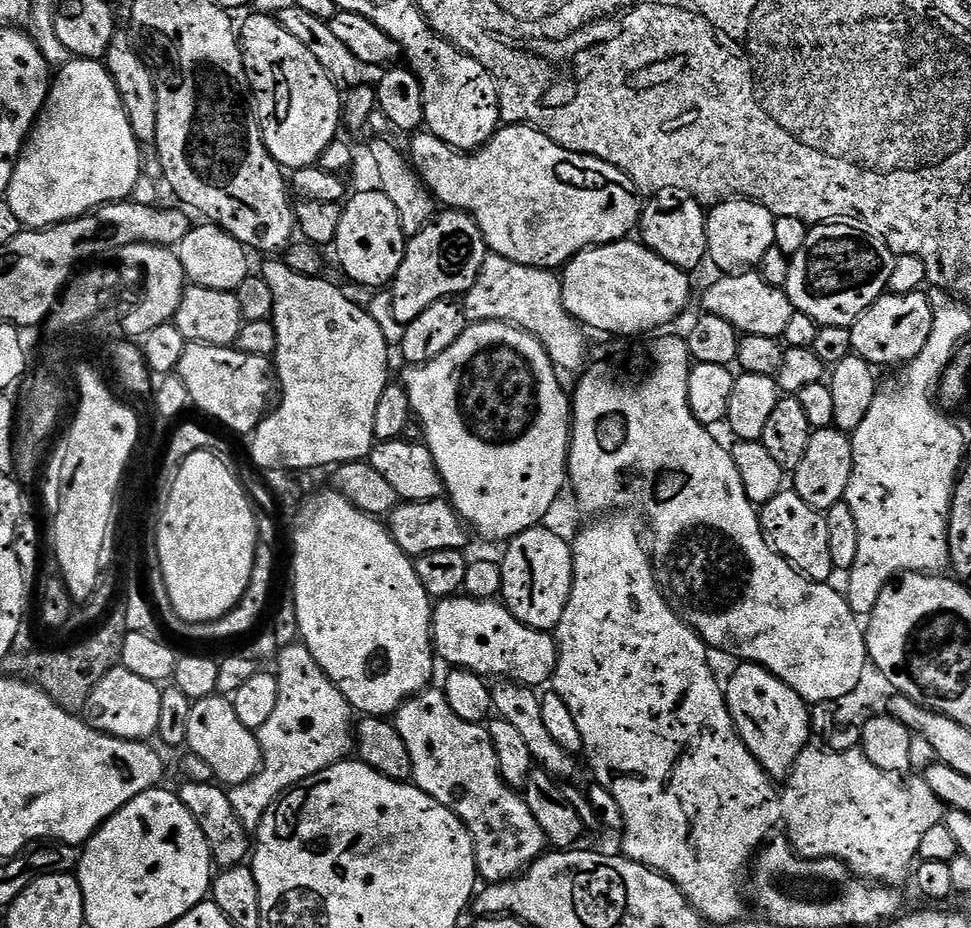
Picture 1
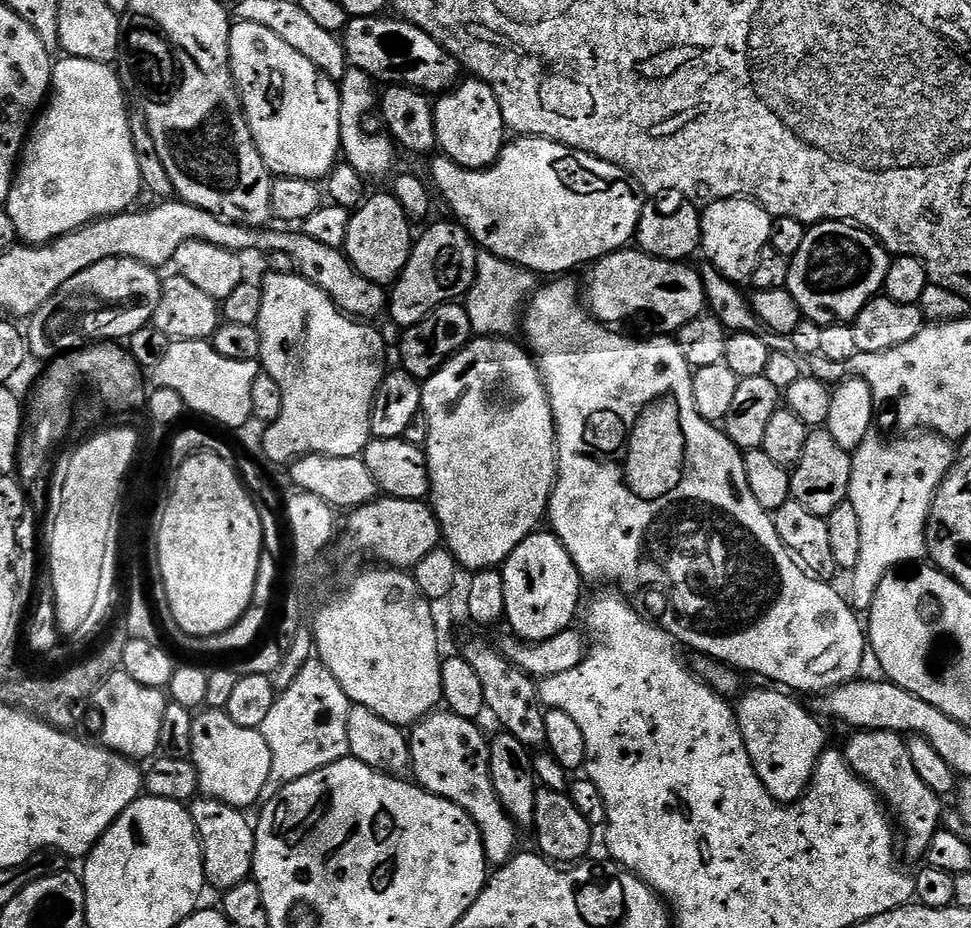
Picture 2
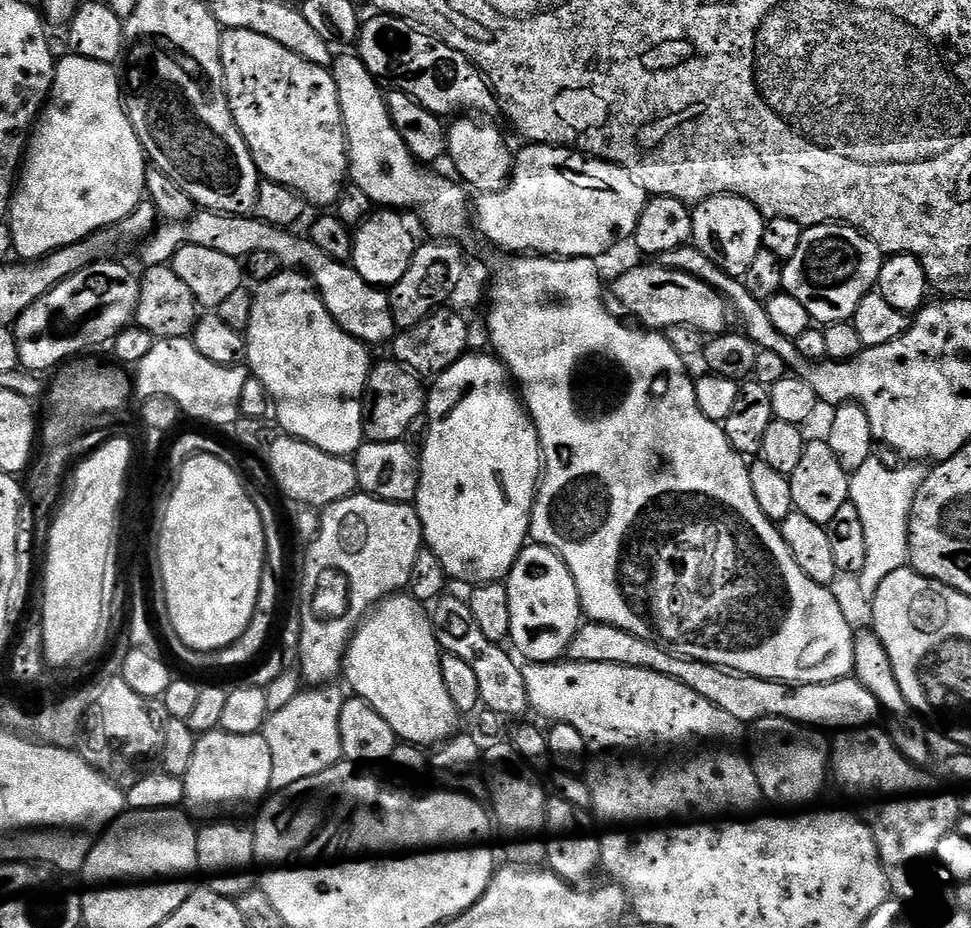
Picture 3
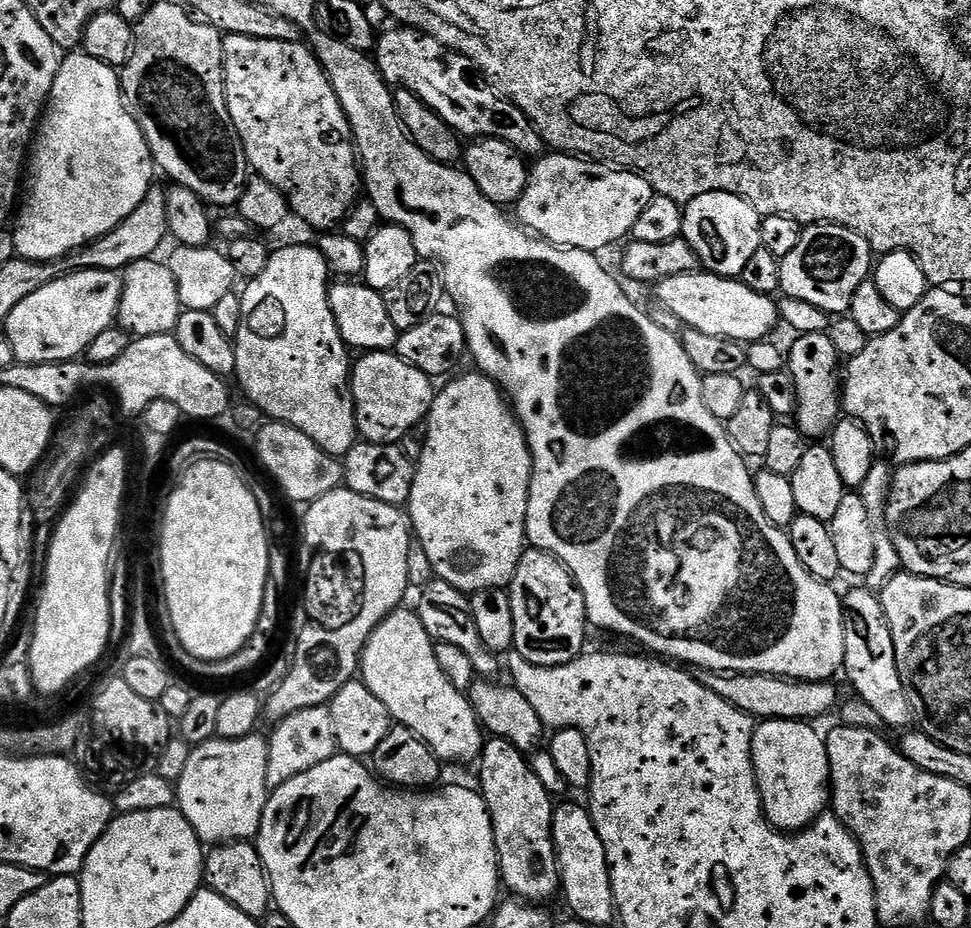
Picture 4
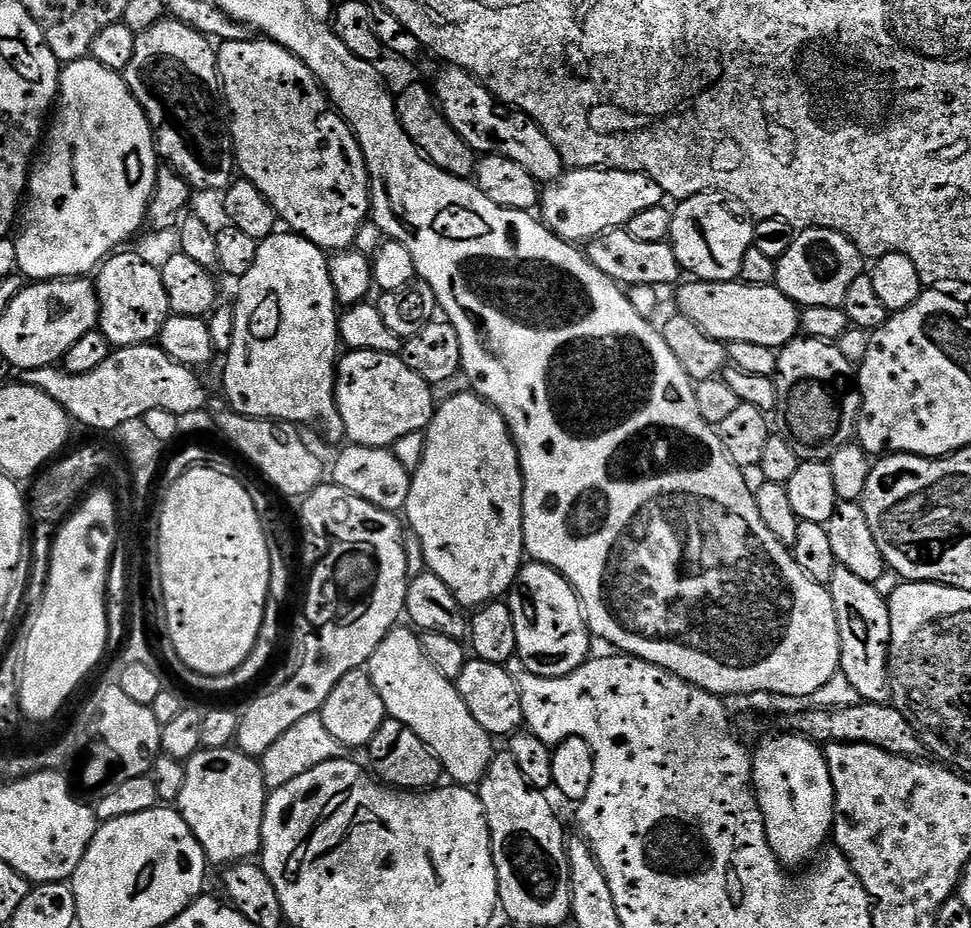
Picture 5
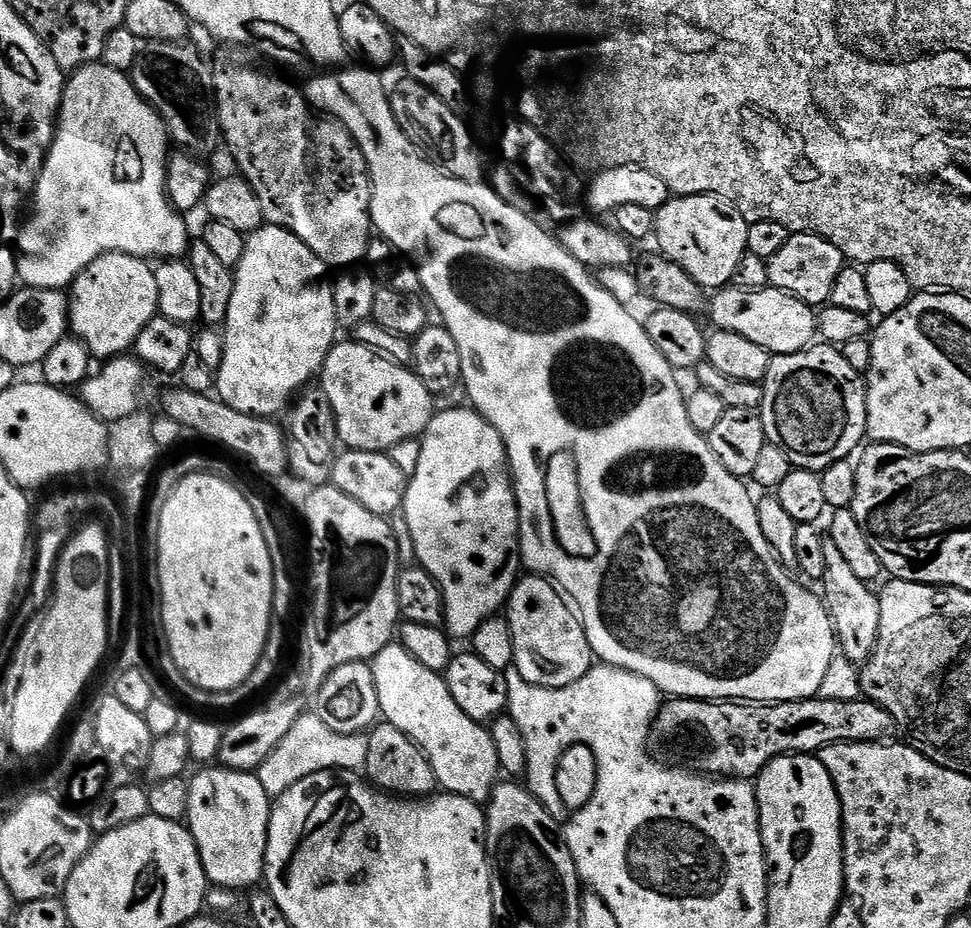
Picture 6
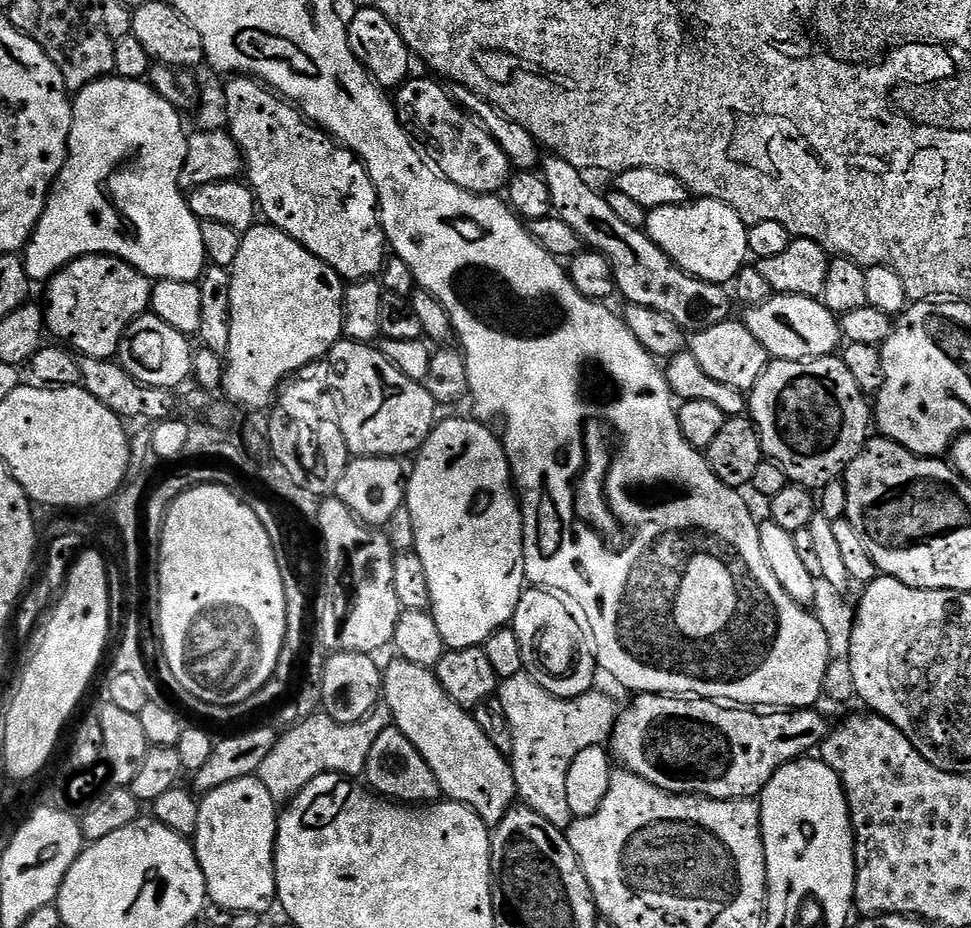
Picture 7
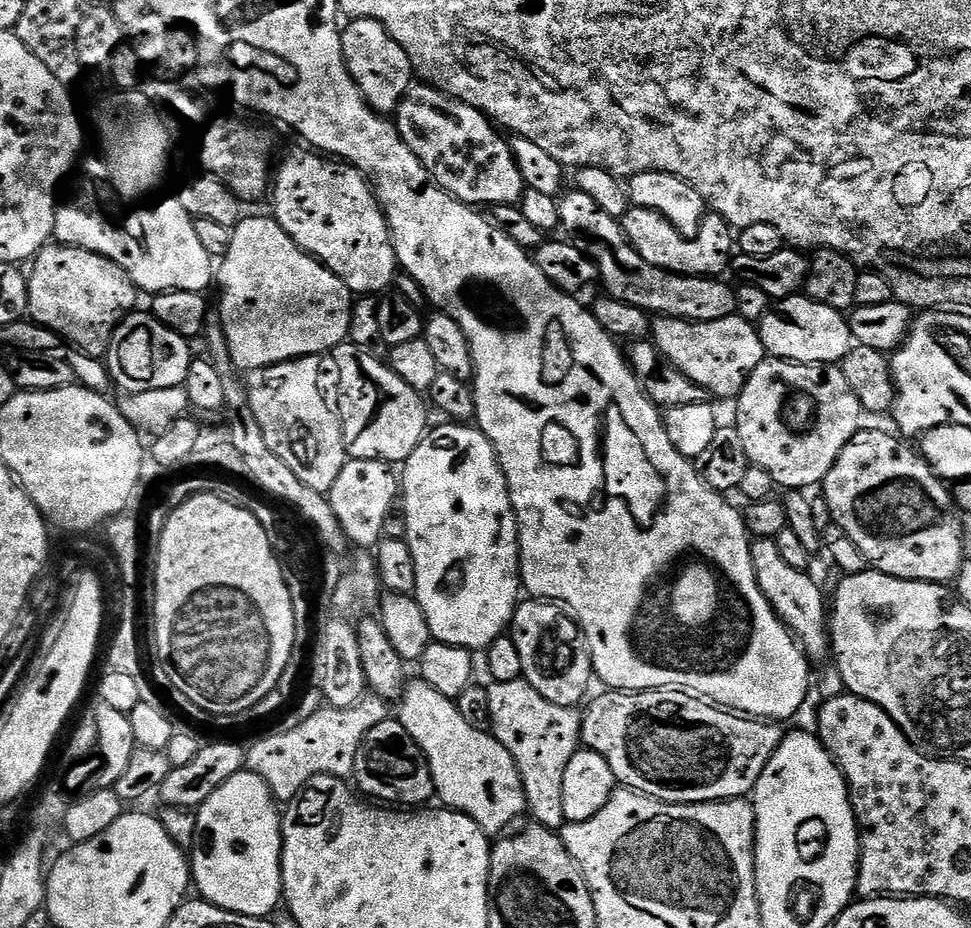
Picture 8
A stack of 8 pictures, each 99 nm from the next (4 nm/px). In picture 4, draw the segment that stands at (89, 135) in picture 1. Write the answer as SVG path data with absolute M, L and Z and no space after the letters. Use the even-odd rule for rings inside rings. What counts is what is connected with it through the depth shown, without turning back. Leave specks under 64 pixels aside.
M72 50L61 59L60 69L54 78L54 86L48 95L48 103L41 115L40 123L34 133L34 143L30 149L30 155L26 160L26 184L32 189L23 197L22 203L18 208L18 215L15 217L16 228L12 232L12 237L16 243L16 255L22 260L38 260L47 262L50 260L59 260L76 252L77 249L101 239L116 227L128 216L139 203L146 198L148 189L154 184L152 172L154 173L154 161L152 152L148 149L146 138L138 126L138 122L129 112L127 104L124 103L124 93L120 90L120 78L117 69L111 68L109 64L98 62L98 58L90 58L83 50Z

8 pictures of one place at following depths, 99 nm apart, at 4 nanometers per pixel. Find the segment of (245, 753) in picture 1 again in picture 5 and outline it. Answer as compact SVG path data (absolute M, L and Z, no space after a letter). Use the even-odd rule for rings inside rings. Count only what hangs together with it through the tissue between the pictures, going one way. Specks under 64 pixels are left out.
M229 746L204 748L194 753L184 769L186 783L182 786L178 811L198 838L204 855L213 865L251 861L260 850L266 803L264 775L259 763L239 748Z

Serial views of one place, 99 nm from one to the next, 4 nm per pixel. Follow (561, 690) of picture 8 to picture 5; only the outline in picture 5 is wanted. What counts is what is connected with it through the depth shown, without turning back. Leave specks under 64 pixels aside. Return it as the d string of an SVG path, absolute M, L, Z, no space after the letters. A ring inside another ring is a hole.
M525 563L516 575L516 583L507 593L506 602L514 614L514 634L518 634L516 656L534 674L558 678L578 670L589 659L588 647L594 640L588 631L588 621L576 589L561 572L554 571L548 564Z

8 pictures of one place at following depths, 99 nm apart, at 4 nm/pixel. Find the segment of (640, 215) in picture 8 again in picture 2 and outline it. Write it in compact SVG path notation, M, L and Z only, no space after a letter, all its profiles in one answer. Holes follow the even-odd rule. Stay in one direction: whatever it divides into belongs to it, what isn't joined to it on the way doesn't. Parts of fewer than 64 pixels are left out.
M747 198L715 200L713 204L707 205L700 217L700 246L703 255L708 255L707 263L719 270L727 280L733 282L751 281L752 271L758 262L758 254L762 254L762 250L769 247L768 239L770 238L773 219L774 217L763 206Z

